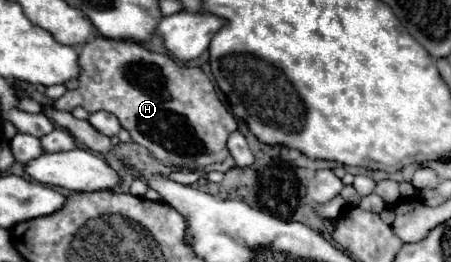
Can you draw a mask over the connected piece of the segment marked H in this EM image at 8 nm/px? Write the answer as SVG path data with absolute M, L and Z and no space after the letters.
M95 37L85 43L85 47L81 49L79 65L81 65L81 77L79 77L81 85L75 91L67 91L61 99L57 99L55 109L73 111L77 105L81 105L89 113L95 113L101 109L113 113L121 121L121 125L131 133L133 141L147 147L163 165L185 167L191 171L215 169L223 173L235 167L231 153L227 161L227 137L233 131L237 131L237 121L219 101L215 87L203 69L181 67L169 55L153 53L141 45L113 41L105 37Z

